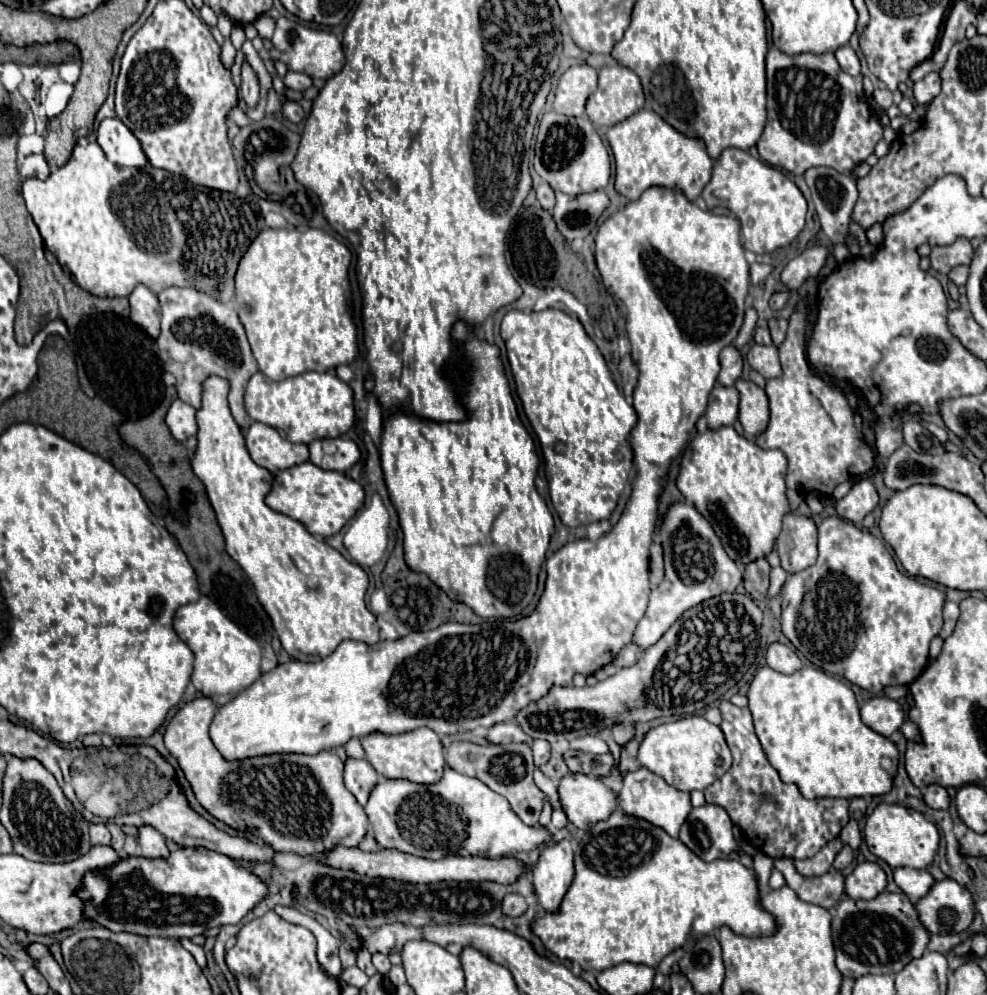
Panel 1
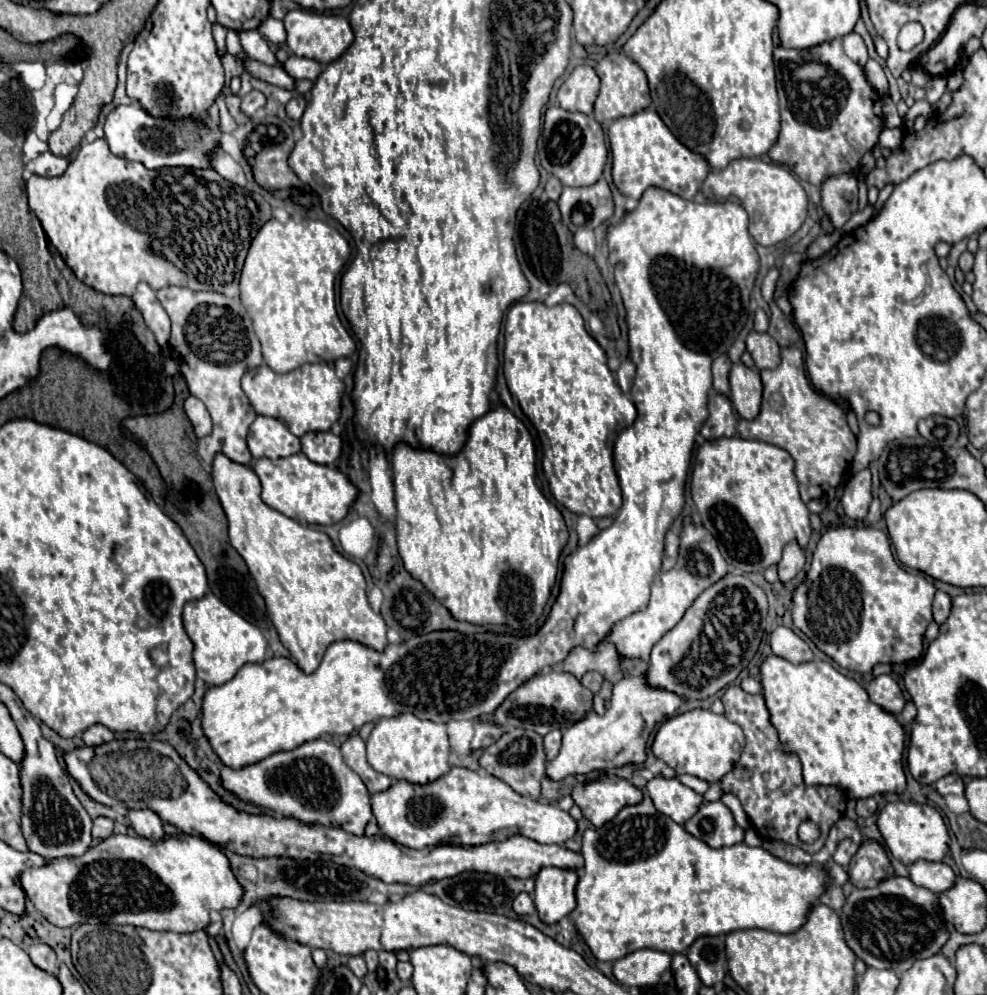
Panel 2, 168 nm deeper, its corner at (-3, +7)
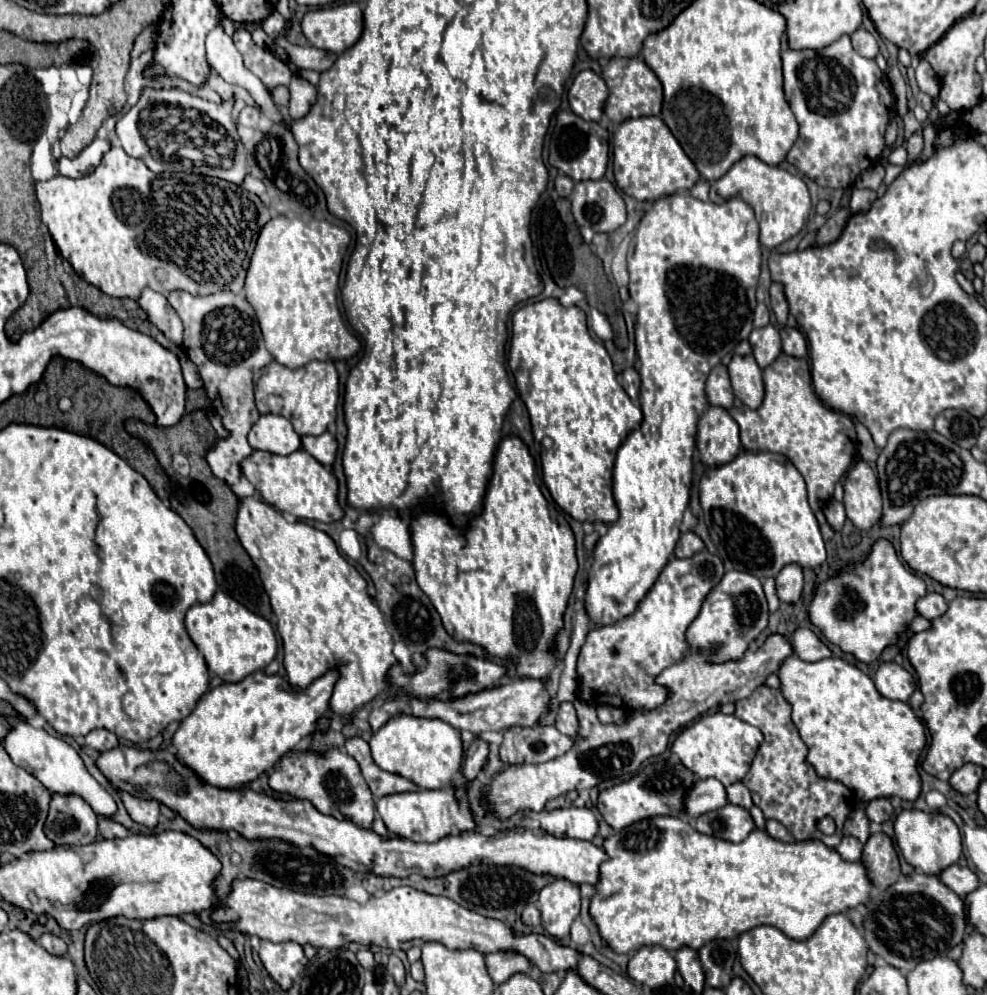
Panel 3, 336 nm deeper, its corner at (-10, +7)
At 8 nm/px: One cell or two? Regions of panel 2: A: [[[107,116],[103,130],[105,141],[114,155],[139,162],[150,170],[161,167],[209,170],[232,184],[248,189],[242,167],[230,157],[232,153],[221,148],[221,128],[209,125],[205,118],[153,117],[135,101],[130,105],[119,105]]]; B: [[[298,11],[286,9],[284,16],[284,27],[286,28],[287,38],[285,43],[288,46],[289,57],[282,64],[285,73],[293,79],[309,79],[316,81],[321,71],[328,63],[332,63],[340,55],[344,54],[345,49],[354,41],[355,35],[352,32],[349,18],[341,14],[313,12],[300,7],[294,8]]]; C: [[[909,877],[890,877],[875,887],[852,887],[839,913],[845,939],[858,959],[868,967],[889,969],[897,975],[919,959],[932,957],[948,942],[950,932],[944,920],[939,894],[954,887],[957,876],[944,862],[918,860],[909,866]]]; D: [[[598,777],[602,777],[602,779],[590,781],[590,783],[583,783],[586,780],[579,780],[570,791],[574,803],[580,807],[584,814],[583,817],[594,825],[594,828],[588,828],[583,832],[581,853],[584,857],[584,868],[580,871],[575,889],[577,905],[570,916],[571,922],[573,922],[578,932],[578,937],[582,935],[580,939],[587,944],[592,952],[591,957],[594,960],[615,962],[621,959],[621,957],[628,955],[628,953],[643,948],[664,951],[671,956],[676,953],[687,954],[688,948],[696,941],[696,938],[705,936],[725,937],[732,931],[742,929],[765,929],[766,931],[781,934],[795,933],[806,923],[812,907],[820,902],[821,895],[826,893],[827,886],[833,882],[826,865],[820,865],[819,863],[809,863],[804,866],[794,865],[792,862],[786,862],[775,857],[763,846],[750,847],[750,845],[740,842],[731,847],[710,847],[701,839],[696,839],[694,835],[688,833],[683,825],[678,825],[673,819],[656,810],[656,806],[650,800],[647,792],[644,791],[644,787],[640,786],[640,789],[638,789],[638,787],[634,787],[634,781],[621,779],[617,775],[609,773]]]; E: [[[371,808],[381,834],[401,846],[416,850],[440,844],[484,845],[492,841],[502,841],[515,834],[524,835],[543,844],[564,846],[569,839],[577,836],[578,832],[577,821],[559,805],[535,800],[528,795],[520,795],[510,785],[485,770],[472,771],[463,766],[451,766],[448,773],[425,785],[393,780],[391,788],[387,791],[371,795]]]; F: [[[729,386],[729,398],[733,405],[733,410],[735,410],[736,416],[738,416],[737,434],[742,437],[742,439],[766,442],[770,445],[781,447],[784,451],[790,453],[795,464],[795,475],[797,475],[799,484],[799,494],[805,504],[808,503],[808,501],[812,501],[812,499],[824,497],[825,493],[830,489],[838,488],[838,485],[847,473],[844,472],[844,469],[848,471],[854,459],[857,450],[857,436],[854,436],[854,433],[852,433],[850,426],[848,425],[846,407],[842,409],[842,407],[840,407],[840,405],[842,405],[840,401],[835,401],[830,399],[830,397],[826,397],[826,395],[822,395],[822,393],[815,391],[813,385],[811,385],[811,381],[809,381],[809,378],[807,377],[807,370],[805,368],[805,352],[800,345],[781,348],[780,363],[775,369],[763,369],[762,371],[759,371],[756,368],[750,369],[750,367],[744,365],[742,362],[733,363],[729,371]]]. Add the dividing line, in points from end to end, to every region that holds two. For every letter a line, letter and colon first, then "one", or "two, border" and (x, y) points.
A: two, border (220, 146), (208, 156), (211, 170)
B: two, border (290, 53), (297, 56), (315, 58), (324, 66)
C: two, border (908, 878), (915, 884), (930, 888), (938, 894)
D: two, border (644, 791), (643, 797), (639, 802), (624, 806), (604, 824), (594, 827)
E: one
F: two, border (759, 371), (762, 385), (759, 412), (754, 418), (749, 420), (741, 417), (738, 418)

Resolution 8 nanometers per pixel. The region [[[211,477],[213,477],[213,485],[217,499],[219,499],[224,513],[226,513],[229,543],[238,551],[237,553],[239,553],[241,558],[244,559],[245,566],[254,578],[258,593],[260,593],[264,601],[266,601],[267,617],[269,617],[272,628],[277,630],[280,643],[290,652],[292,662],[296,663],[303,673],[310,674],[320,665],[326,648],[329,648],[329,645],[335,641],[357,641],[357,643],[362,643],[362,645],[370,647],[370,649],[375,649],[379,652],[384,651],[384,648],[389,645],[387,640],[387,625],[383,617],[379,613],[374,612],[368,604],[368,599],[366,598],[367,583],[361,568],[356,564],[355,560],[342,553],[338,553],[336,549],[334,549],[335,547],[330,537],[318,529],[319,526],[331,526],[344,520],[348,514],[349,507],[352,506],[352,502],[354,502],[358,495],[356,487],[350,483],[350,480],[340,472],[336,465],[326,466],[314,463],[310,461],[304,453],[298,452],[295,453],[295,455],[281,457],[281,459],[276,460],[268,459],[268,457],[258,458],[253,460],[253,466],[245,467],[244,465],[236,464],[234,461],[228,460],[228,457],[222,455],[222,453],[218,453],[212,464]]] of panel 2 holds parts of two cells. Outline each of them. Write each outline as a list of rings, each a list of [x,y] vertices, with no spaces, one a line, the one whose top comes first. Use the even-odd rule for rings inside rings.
[[[301,452],[276,460],[258,458],[253,460],[251,468],[260,479],[262,501],[268,507],[307,526],[331,526],[344,520],[358,495],[356,487],[336,465],[314,463]]]
[[[218,453],[212,464],[215,494],[226,513],[230,545],[245,561],[254,578],[258,593],[264,598],[267,617],[272,628],[277,630],[280,643],[290,652],[293,663],[303,673],[310,674],[320,665],[326,648],[335,641],[357,641],[365,647],[384,651],[389,645],[387,625],[383,617],[368,604],[366,580],[356,561],[338,553],[330,537],[318,527],[300,524],[276,509],[268,507],[261,499],[260,479],[251,466],[236,464]]]

